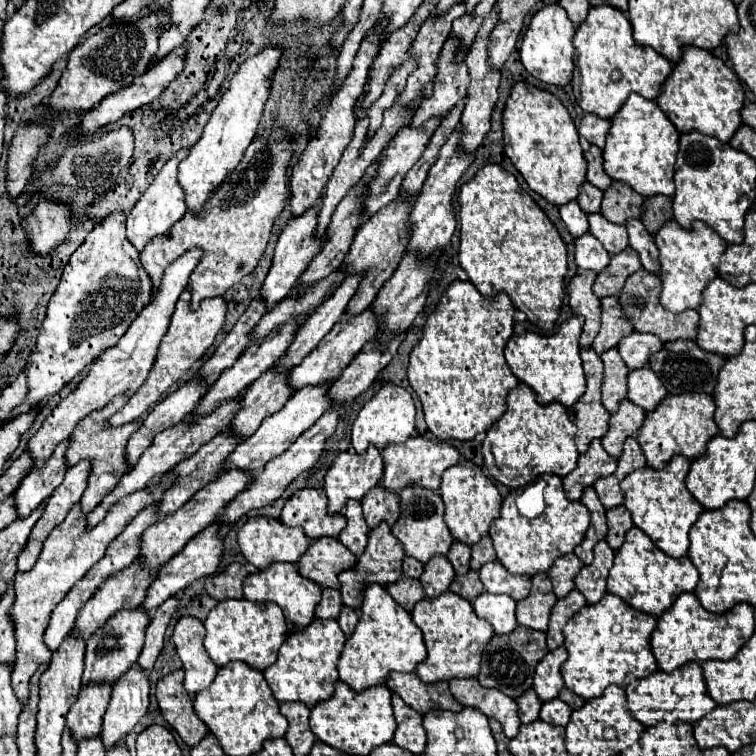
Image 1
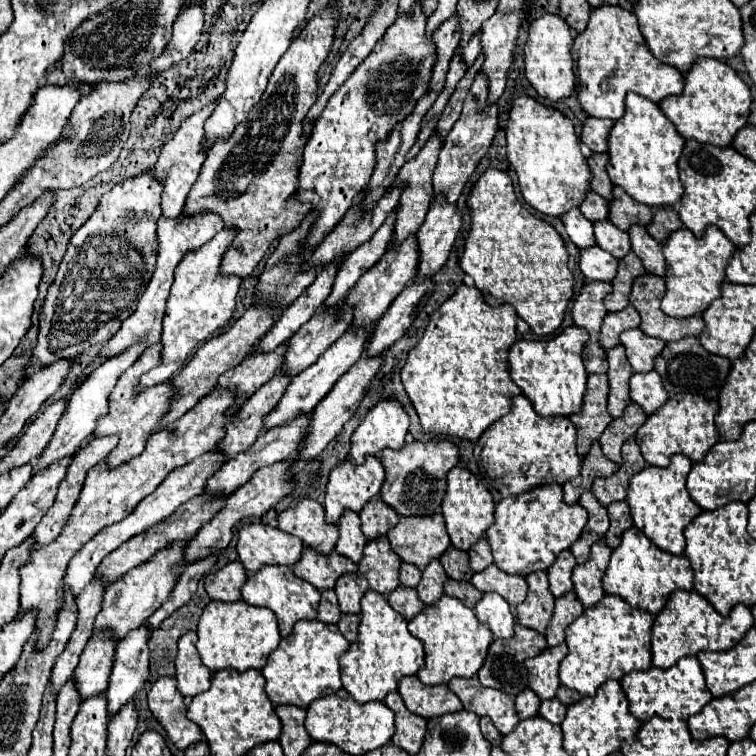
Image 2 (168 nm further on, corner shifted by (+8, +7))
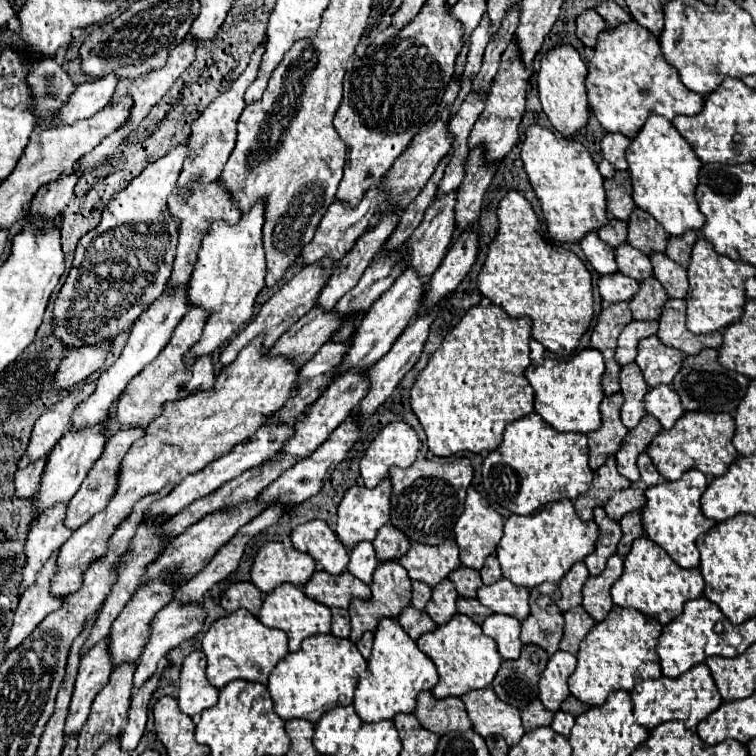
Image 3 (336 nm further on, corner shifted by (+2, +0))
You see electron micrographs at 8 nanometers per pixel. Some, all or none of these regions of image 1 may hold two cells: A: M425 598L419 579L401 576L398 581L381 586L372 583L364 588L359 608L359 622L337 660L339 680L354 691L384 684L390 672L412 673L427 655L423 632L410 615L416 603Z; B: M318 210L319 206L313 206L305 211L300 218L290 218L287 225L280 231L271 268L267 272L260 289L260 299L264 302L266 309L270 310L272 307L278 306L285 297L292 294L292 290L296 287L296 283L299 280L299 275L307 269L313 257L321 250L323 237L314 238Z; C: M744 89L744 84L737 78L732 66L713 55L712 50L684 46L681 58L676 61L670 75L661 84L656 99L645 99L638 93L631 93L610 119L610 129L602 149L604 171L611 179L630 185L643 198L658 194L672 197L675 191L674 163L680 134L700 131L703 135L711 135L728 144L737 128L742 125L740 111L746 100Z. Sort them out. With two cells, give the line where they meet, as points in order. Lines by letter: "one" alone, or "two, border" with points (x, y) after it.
A: two, border (386, 586), (385, 589), (388, 593), (409, 612)
B: one
C: two, border (654, 99), (654, 102), (672, 122), (672, 125), (679, 134)

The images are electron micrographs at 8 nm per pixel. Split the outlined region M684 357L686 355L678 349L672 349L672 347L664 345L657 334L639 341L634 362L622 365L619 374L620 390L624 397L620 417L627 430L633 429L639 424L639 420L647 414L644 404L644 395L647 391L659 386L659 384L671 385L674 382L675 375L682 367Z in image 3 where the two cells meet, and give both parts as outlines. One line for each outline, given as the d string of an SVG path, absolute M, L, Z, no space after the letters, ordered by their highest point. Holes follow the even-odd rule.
M656 334L639 341L634 362L641 368L647 386L653 388L659 386L659 384L671 385L674 382L675 375L682 367L684 357L686 355L678 349L672 349L672 347L664 345Z
M635 362L621 366L619 383L624 397L623 406L620 409L621 422L627 430L630 430L647 414L644 395L650 388L645 382L641 368Z

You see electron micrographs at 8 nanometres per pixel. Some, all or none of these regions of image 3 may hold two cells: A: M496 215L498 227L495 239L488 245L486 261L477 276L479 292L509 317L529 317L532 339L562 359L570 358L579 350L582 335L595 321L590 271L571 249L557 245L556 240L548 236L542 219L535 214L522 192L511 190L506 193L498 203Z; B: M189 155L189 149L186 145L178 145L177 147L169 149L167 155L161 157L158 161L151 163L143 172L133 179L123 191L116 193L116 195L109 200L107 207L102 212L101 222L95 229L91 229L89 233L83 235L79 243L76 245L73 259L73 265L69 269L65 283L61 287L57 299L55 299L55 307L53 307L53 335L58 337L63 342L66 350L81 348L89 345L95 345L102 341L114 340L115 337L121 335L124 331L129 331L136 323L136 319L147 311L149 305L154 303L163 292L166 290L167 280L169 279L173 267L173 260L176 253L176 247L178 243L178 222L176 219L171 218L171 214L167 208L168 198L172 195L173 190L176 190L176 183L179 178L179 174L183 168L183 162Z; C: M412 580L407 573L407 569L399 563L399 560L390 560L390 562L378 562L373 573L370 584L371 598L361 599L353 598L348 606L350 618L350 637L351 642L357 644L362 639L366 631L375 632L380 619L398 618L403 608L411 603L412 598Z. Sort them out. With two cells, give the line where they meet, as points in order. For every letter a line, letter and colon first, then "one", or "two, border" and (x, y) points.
A: one
B: one
C: one

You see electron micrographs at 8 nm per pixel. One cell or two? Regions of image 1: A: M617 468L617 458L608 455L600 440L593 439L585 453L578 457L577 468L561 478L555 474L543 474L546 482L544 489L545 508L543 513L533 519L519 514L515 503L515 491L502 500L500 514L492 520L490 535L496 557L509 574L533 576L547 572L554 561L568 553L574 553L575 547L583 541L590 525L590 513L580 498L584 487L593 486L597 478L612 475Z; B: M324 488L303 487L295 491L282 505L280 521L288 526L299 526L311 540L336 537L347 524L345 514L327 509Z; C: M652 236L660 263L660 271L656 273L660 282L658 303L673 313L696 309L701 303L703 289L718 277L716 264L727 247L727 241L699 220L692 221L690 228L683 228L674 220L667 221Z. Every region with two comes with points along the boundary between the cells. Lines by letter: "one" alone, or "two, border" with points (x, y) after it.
A: two, border (562, 478), (563, 492), (571, 500), (579, 500)
B: one
C: one

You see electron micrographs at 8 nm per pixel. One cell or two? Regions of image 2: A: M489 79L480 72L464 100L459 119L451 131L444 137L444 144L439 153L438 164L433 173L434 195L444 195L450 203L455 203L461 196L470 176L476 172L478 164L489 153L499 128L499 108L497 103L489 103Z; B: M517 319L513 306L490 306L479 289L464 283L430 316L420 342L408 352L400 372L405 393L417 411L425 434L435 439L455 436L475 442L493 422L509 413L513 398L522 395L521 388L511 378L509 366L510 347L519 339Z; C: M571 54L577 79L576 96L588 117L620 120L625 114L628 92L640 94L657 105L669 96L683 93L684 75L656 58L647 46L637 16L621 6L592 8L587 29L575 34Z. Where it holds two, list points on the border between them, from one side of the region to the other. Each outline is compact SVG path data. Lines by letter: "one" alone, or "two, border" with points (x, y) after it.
A: one
B: one
C: one

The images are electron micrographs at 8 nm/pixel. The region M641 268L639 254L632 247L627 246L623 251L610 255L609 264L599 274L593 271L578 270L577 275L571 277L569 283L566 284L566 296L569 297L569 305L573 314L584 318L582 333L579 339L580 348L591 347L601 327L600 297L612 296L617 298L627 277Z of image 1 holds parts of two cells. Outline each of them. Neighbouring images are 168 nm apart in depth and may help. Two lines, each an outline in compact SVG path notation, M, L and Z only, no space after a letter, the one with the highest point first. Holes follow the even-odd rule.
M627 246L623 251L610 255L609 264L594 279L592 285L594 295L617 298L627 277L641 268L639 254L632 247Z
M578 270L566 284L566 296L574 315L584 318L580 335L580 348L589 348L601 327L600 297L594 295L592 285L597 274L593 271Z

